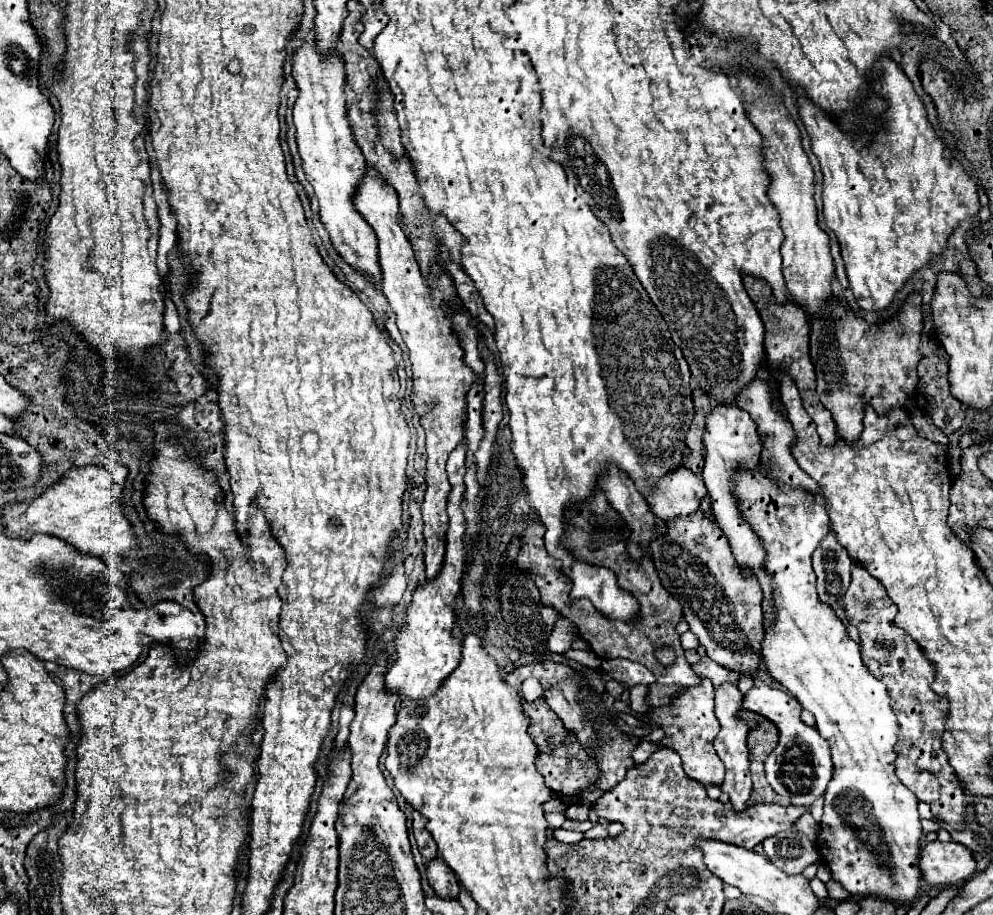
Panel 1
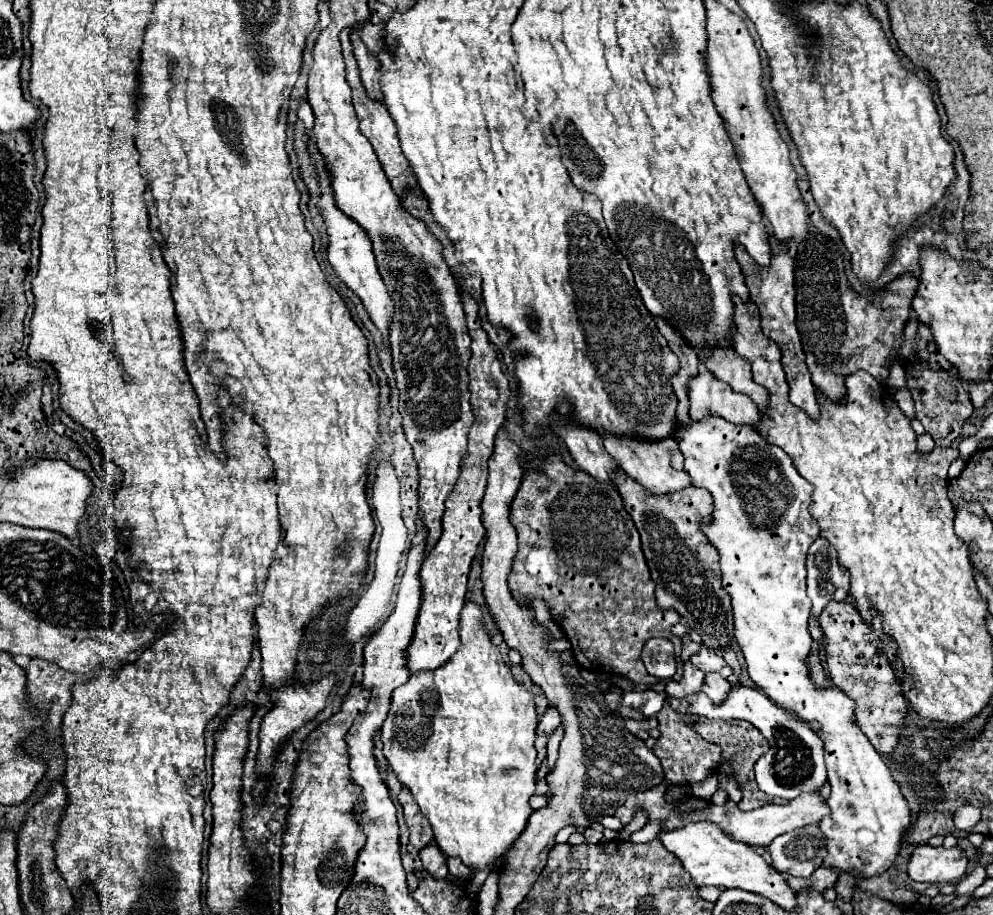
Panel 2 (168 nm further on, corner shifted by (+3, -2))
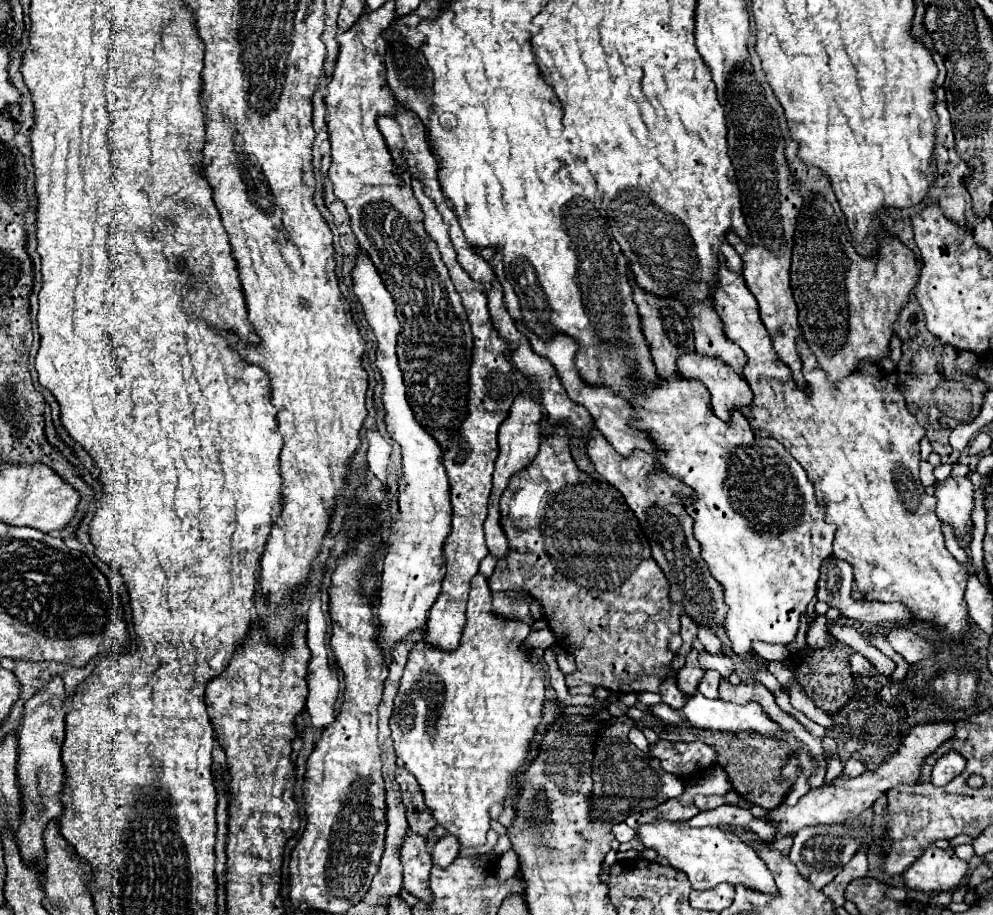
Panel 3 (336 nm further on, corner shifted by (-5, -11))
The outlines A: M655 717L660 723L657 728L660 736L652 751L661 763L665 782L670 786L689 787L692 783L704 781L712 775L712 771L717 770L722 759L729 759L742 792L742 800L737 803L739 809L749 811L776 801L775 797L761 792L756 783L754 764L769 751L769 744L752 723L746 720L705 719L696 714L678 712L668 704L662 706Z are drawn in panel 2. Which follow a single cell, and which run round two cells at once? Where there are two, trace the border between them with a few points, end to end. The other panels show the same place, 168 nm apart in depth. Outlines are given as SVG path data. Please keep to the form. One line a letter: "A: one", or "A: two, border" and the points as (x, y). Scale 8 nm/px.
A: two, border (700, 717), (694, 729), (720, 748), (722, 758)

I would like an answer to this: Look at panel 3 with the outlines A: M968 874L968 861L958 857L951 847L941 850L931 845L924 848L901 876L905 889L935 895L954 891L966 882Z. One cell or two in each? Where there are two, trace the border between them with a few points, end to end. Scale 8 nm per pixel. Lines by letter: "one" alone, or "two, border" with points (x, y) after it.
A: one

